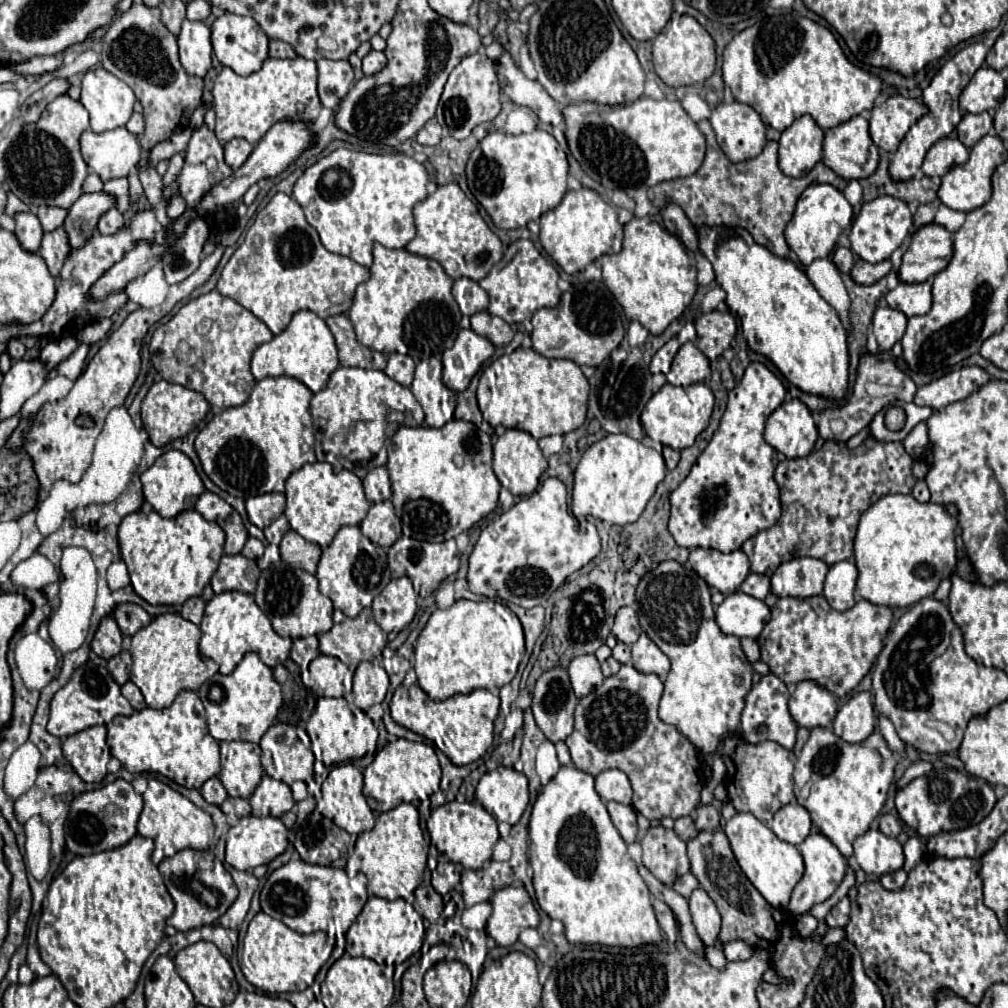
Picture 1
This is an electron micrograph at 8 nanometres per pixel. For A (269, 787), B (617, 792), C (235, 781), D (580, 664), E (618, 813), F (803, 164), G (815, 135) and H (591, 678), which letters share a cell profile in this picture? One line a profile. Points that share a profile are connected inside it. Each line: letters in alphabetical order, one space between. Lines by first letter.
A
B
C
D H
E
F G

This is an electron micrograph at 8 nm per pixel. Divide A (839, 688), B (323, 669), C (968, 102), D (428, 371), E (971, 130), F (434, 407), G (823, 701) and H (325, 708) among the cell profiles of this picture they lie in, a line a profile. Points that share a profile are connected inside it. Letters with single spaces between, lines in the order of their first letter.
A
B
C
D F
E
G
H

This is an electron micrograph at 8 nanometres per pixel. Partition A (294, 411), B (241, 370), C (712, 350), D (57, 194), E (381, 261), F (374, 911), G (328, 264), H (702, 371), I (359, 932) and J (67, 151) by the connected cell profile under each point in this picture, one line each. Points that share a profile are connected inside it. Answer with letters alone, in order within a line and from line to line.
A
B
C
D J
E
F I
G
H

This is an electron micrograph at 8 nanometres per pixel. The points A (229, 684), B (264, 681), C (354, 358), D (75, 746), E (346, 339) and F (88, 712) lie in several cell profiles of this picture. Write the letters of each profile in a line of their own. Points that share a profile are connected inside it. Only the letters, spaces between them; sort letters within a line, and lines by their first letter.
A B
C E
D
F

